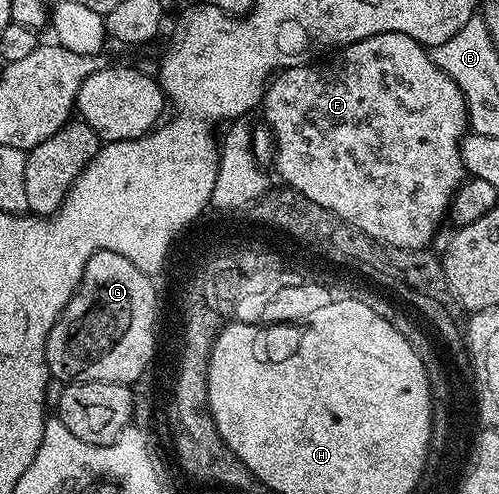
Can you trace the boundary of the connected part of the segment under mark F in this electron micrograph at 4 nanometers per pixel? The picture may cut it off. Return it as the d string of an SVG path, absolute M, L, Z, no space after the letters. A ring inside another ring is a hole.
M379 33L375 37L349 43L336 53L320 61L306 63L304 67L286 67L266 86L264 107L265 123L273 130L273 143L277 146L277 171L281 174L280 182L284 186L301 192L317 205L323 205L323 209L335 213L353 230L362 231L378 243L413 251L430 246L428 243L432 241L437 226L446 222L455 193L467 178L461 156L461 140L467 134L469 113L465 109L465 98L459 85L455 85L455 81L447 73L443 73L439 65L435 65L432 54L419 41L407 37L407 33Z

